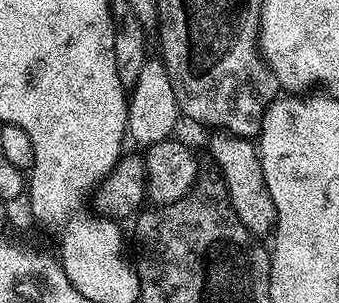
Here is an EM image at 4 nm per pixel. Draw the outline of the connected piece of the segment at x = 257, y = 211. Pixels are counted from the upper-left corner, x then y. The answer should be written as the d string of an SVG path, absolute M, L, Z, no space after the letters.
M215 133L211 139L211 153L219 165L218 172L221 174L223 183L231 198L233 209L237 217L251 230L256 237L270 236L276 226L275 206L273 197L265 183L265 173L261 169L259 160L259 148L250 138L242 135L228 135Z

